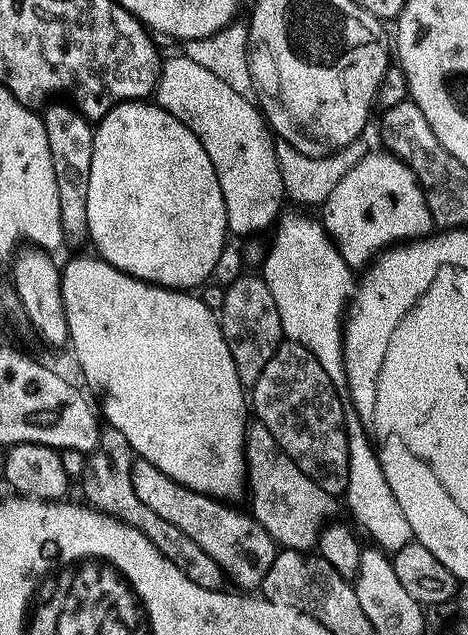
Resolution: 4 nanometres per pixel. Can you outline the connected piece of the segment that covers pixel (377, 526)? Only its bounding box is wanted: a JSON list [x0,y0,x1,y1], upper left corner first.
[344,411,414,555]

